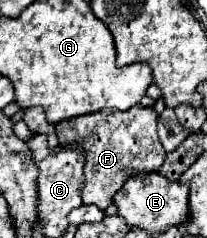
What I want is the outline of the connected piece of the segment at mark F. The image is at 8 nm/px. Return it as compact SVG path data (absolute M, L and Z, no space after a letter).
M132 106L126 112L100 110L88 116L77 116L56 124L56 134L61 146L78 144L84 149L84 184L80 190L84 204L94 204L100 210L112 204L114 194L128 176L138 172L154 172L162 166L166 150L156 134L158 114L154 108Z

